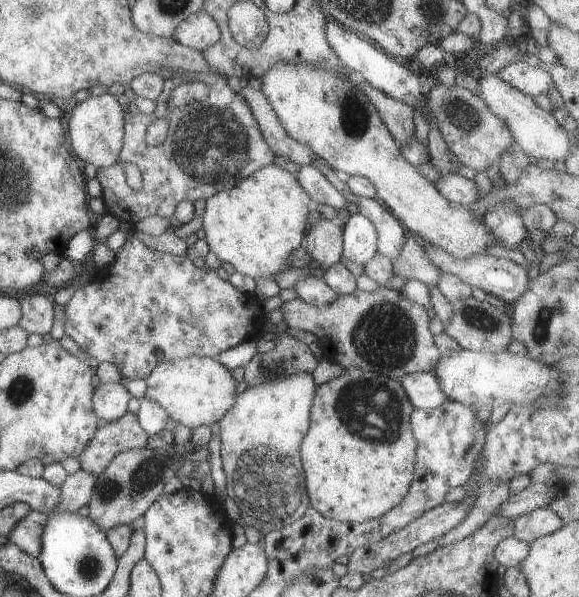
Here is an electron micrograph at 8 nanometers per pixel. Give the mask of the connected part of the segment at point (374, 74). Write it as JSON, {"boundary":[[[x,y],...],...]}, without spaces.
{"boundary":[[[326,18],[326,28],[324,28],[324,37],[328,42],[328,46],[337,55],[337,58],[350,71],[358,74],[372,88],[378,89],[382,94],[415,108],[422,102],[422,93],[420,90],[422,80],[418,79],[412,71],[406,66],[396,64],[390,55],[384,50],[374,48],[372,44],[368,44],[362,37],[356,36],[354,32],[349,32],[344,27],[338,25],[334,20]]]}

